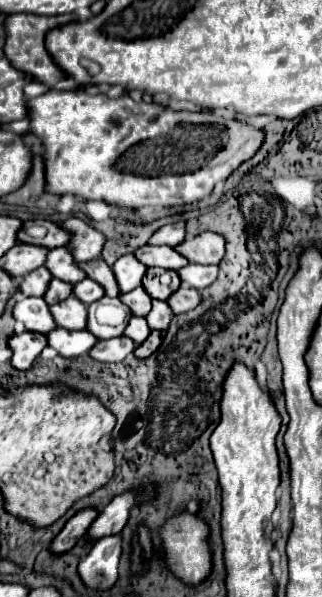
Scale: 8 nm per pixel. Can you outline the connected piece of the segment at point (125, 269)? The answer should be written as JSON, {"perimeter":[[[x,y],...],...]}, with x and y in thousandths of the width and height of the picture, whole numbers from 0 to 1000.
{"perimeter":[[[401,424],[401,427],[382,427],[376,434],[363,434],[357,444],[345,447],[345,454],[363,467],[363,477],[376,481],[376,491],[394,491],[438,477],[438,467],[444,467],[457,447],[444,441],[432,441],[413,424]]]}

